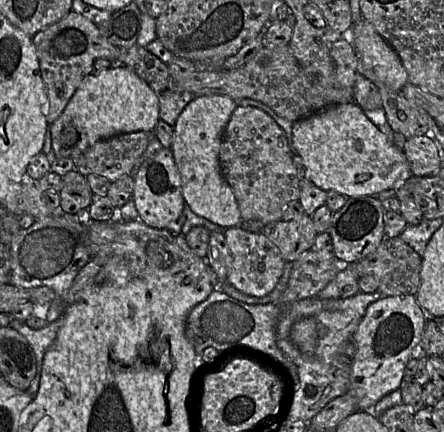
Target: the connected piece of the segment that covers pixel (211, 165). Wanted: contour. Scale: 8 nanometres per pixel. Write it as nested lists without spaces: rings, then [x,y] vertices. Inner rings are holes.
[[[210,94],[196,97],[179,115],[171,145],[185,203],[197,216],[223,229],[242,224],[236,197],[222,174],[219,161],[224,130],[237,106],[237,102],[227,96]]]

